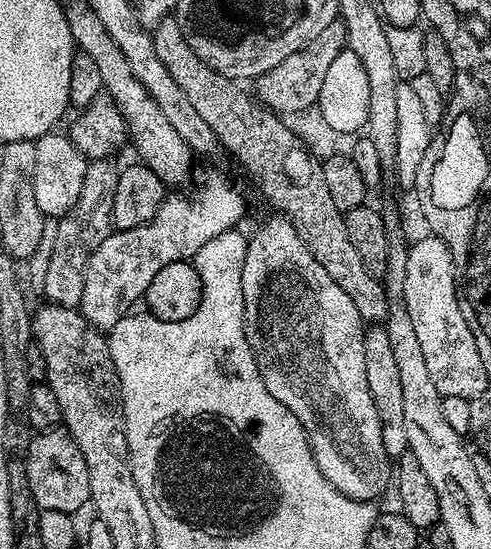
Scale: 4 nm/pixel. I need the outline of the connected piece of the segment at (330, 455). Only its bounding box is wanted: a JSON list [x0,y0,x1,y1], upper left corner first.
[242,214,394,502]

